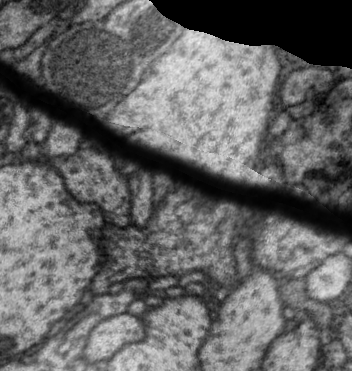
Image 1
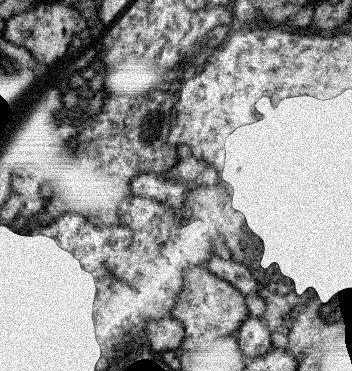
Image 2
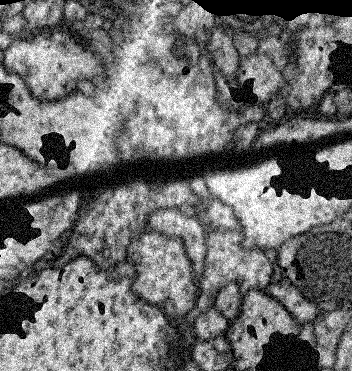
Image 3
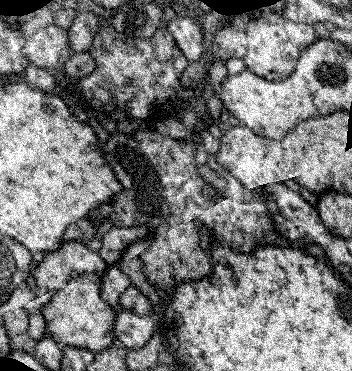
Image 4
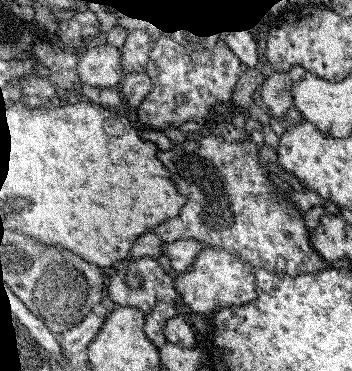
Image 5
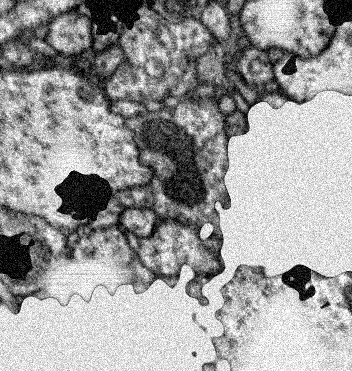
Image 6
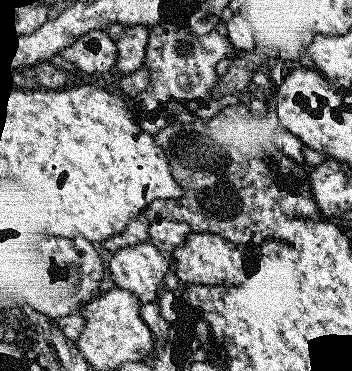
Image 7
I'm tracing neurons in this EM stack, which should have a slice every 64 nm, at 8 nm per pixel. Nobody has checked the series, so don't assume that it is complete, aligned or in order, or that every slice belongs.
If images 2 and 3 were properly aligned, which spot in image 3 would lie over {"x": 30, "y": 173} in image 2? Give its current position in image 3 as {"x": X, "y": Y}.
{"x": 50, "y": 227}

